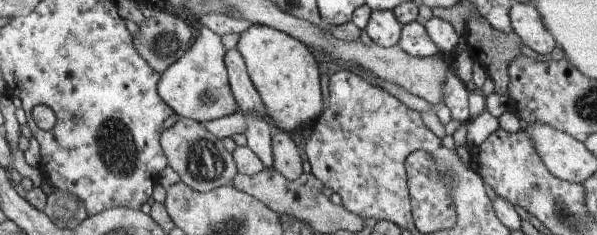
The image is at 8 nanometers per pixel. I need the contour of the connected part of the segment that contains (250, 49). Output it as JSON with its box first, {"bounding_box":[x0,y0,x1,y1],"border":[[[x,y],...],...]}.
{"bounding_box":[236,25,323,135],"border":[[[253,25],[241,33],[236,48],[245,60],[249,79],[261,96],[273,128],[292,135],[314,126],[321,116],[323,100],[317,60],[307,46],[283,31],[265,25]]]}

